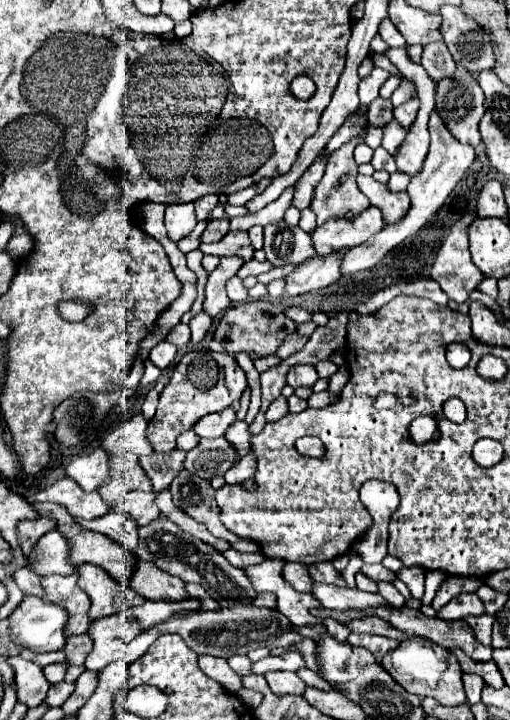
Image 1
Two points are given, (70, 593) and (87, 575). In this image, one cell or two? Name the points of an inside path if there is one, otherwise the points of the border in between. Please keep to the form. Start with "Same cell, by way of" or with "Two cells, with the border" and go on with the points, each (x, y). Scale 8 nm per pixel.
Two cells, with the border (75, 573), (78, 573), (77, 585), (90, 597), (91, 608), (89, 609), (89, 617), (91, 621)

